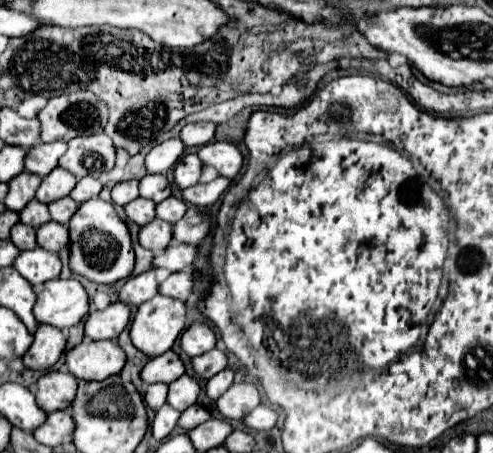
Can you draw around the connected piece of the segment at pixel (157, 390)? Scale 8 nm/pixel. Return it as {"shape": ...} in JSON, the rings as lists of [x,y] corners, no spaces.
{"shape":[[[149,384],[145,392],[145,404],[151,410],[159,410],[167,402],[167,384]]]}

